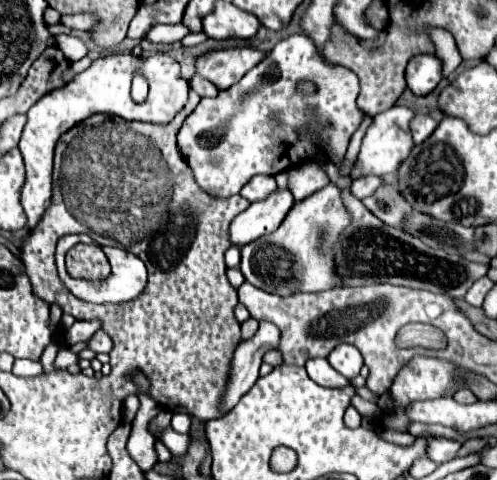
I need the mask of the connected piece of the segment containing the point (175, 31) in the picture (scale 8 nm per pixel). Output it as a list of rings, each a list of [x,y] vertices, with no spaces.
[[[184,23],[156,25],[156,31],[148,33],[146,39],[154,41],[154,43],[174,43],[174,41],[180,41],[188,33],[190,33],[190,29]]]

